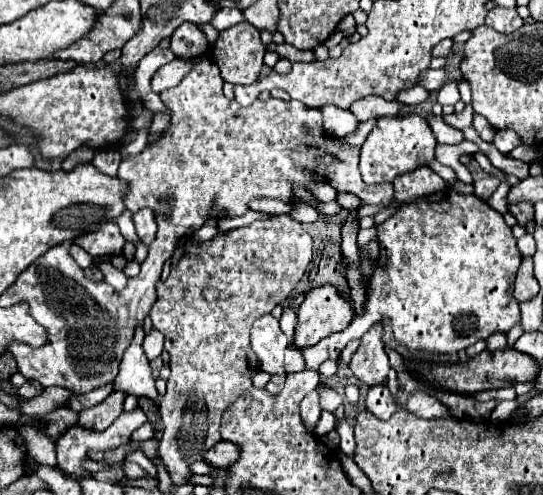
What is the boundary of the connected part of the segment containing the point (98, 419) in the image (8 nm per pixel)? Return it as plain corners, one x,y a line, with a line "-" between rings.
113,391
103,403
99,403
99,405
95,405
91,409
81,411
77,423
83,423
83,427
95,427
97,431
107,429
121,415
125,397
127,397
127,393

